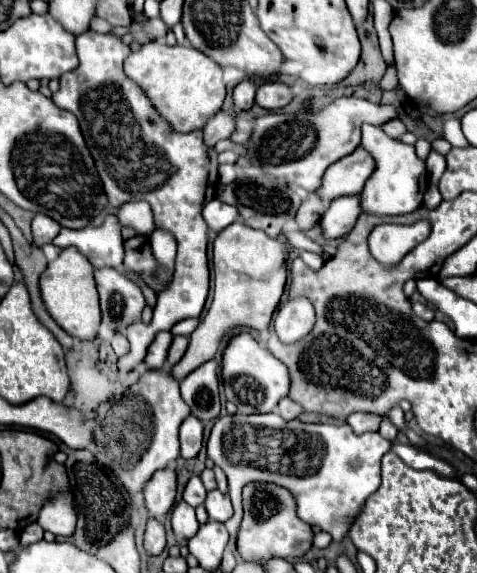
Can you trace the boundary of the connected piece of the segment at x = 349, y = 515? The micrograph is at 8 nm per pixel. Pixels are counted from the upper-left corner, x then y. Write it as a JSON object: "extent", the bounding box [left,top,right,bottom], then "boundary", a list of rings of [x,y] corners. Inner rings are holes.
{"extent":[208,414,390,546],"boundary":[[[234,414],[234,416],[220,416],[210,432],[208,438],[208,456],[216,466],[224,470],[228,476],[228,494],[234,504],[234,516],[226,522],[226,528],[230,532],[230,546],[236,546],[236,534],[242,520],[242,486],[246,482],[272,482],[278,486],[284,486],[292,490],[296,504],[298,504],[298,516],[314,526],[320,526],[322,530],[330,532],[334,542],[340,542],[348,528],[352,526],[354,518],[358,516],[360,508],[364,506],[366,498],[378,490],[380,486],[380,458],[390,450],[390,442],[384,440],[378,432],[366,432],[366,434],[352,434],[348,424],[334,426],[334,424],[304,424],[300,420],[282,420],[278,414]]]}

